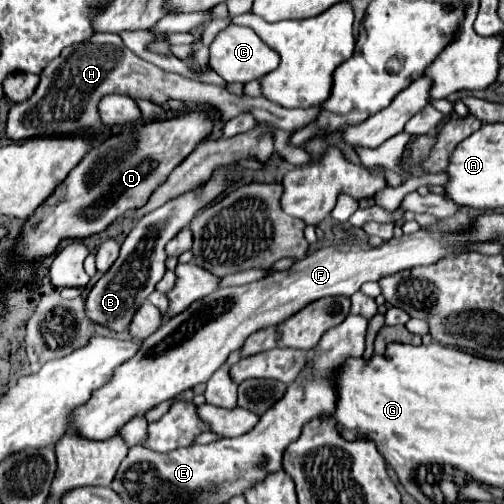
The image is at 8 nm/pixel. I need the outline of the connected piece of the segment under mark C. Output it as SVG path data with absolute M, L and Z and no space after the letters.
M227 26L225 30L221 30L215 36L215 40L211 42L209 50L211 50L209 68L213 68L225 82L241 82L241 84L245 84L245 82L251 82L255 78L261 78L261 76L269 74L279 64L277 52L273 52L273 48L269 48L247 26Z

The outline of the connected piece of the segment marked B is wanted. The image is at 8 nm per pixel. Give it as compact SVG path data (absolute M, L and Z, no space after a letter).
M225 168L225 170L215 170L213 178L205 184L205 188L195 190L195 192L185 192L177 196L175 200L169 200L161 208L145 214L133 230L127 234L125 242L121 244L121 254L115 260L115 264L95 282L91 292L85 298L85 314L89 320L107 326L113 332L125 332L129 328L129 320L133 320L133 314L141 304L147 300L147 296L155 290L155 284L163 278L165 274L165 244L181 232L189 224L189 220L199 212L199 208L205 208L211 204L231 180L241 178L243 174L235 168Z

